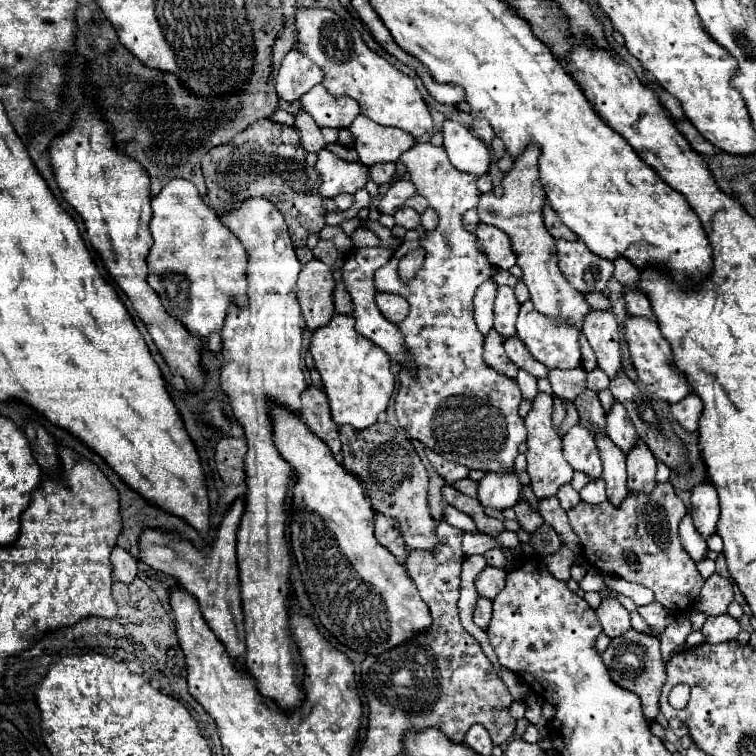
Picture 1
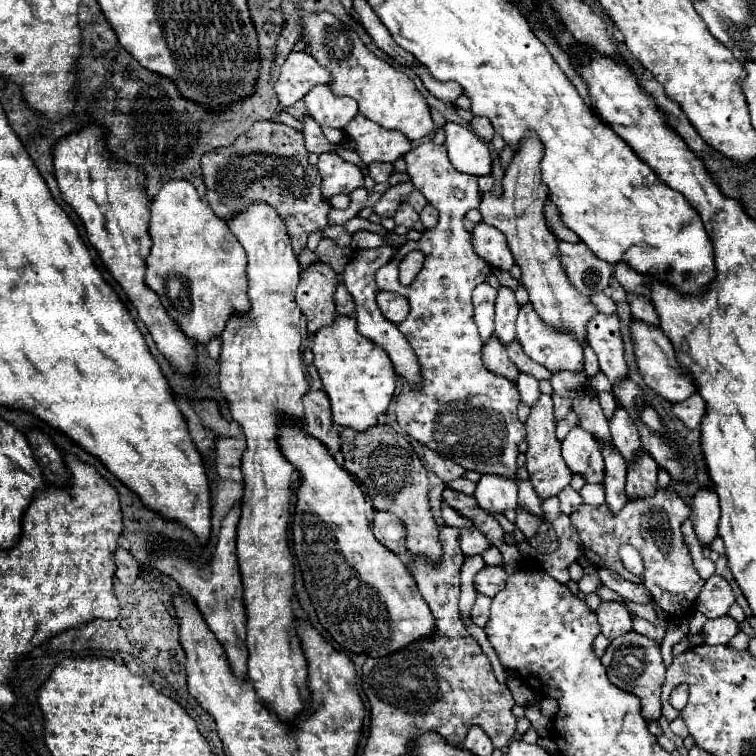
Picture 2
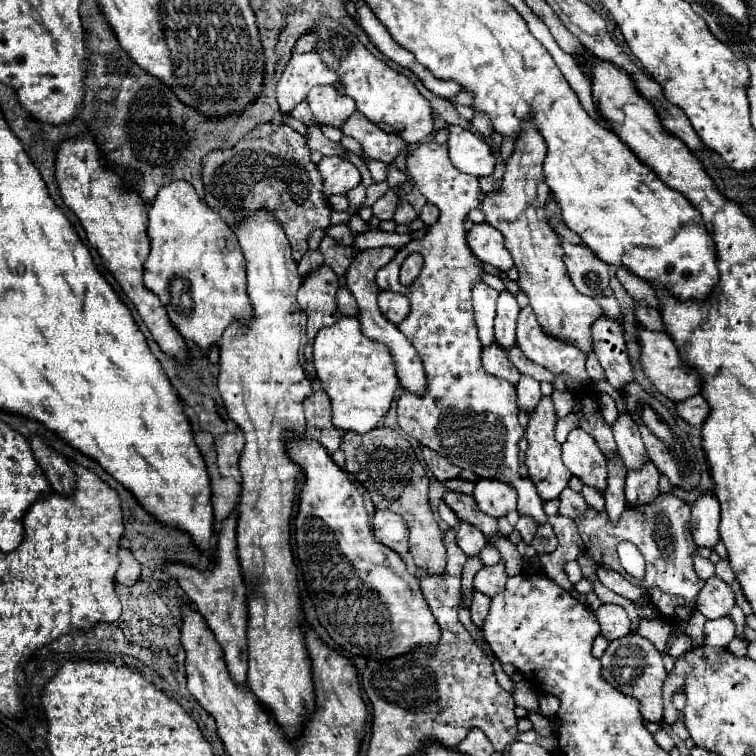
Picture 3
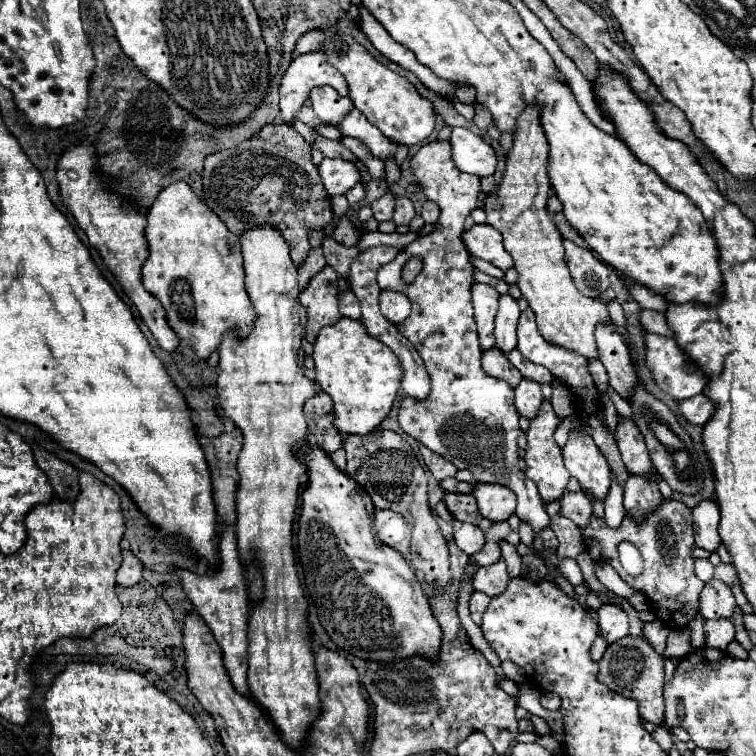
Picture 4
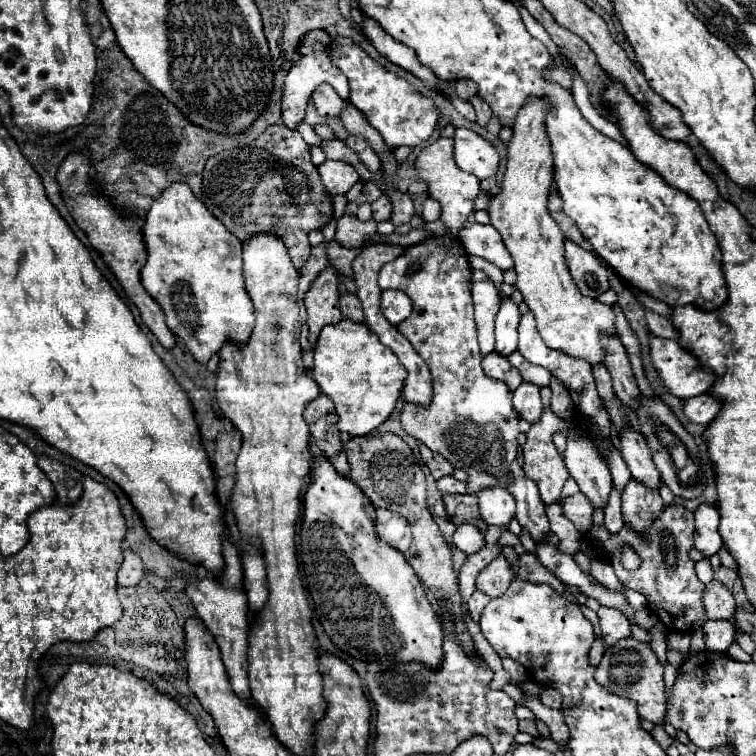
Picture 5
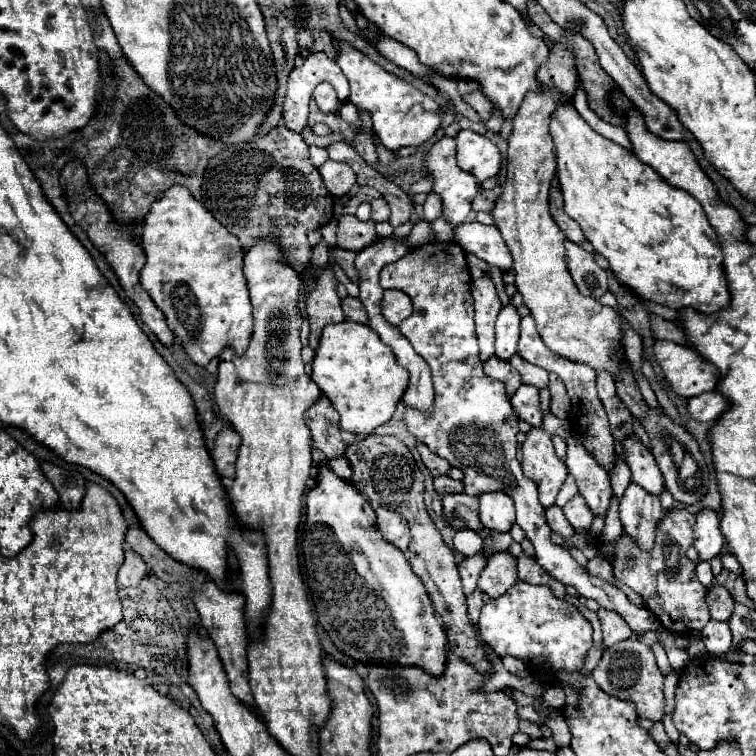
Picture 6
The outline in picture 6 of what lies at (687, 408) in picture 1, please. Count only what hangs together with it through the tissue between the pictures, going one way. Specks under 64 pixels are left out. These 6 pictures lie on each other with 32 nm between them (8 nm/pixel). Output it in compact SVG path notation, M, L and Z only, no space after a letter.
M712 390L712 392L704 392L704 394L698 394L698 396L692 396L688 400L688 412L694 420L698 422L708 422L708 420L716 420L722 416L722 412L726 412L728 408L728 400Z

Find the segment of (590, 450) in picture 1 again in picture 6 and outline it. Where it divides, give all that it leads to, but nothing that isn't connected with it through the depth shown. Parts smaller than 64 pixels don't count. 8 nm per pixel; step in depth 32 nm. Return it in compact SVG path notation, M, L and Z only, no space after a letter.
M570 436L566 442L568 442L566 466L576 480L578 494L586 500L592 516L606 518L606 510L612 500L612 486L608 474L588 452L584 452L576 436Z

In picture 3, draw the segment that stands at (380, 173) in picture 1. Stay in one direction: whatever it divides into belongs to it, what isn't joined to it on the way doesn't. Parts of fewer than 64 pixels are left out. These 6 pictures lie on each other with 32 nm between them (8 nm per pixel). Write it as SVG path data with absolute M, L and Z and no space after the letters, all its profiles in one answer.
M377 160L366 161L366 164L375 182L386 181L388 164Z

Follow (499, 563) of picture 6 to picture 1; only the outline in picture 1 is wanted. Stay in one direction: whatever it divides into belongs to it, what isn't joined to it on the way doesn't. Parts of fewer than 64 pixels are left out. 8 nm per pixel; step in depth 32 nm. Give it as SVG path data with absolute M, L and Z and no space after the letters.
M486 566L486 568L476 576L476 590L478 590L480 596L486 596L486 598L494 600L496 594L504 588L504 580L506 580L506 570Z

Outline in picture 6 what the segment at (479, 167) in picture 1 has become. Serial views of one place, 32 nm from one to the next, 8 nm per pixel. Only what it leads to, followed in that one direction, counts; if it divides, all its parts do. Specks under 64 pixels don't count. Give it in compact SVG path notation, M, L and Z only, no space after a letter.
M462 130L456 136L456 142L458 142L456 160L460 168L476 176L478 184L482 184L486 178L492 178L500 172L502 156L494 142L490 142L488 138L472 130Z

